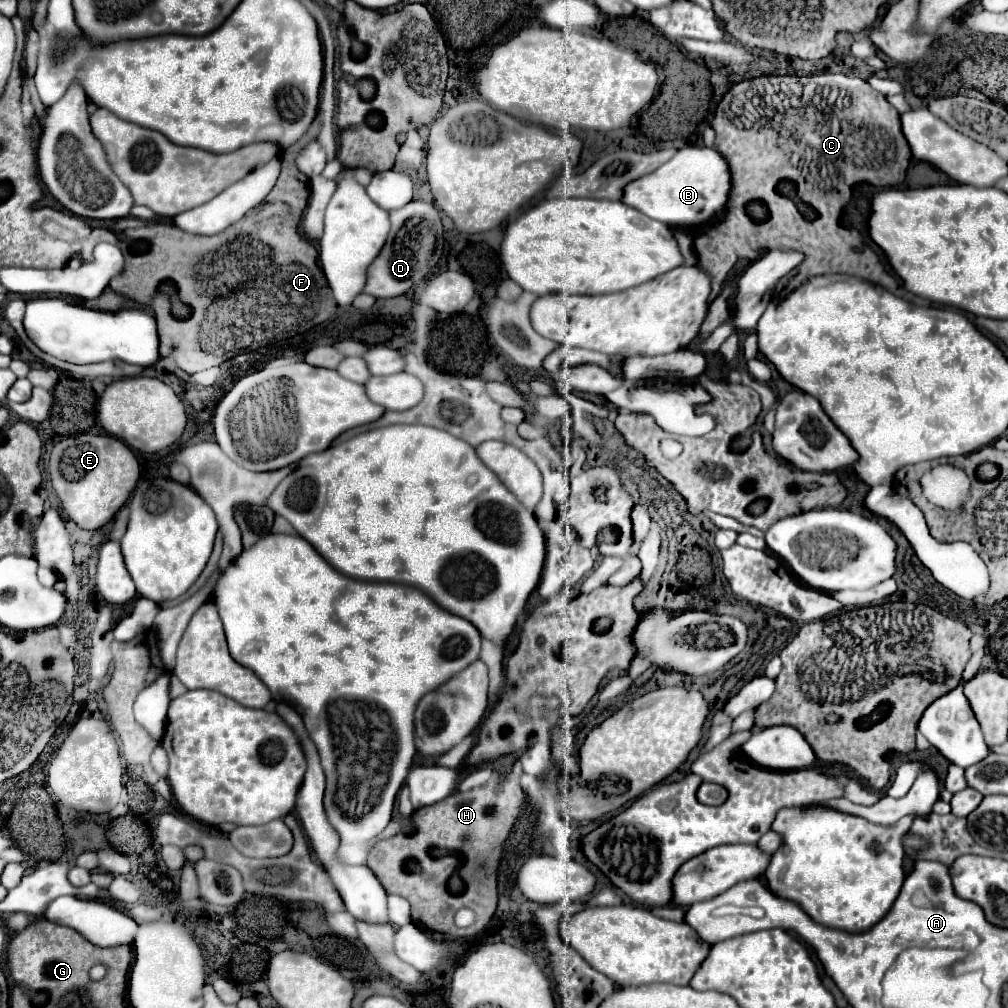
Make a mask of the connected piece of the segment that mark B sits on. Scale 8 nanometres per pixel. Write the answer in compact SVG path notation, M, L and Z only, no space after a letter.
M684 147L654 173L626 185L622 201L650 219L674 229L698 227L726 209L732 189L732 173L722 153L708 147Z

